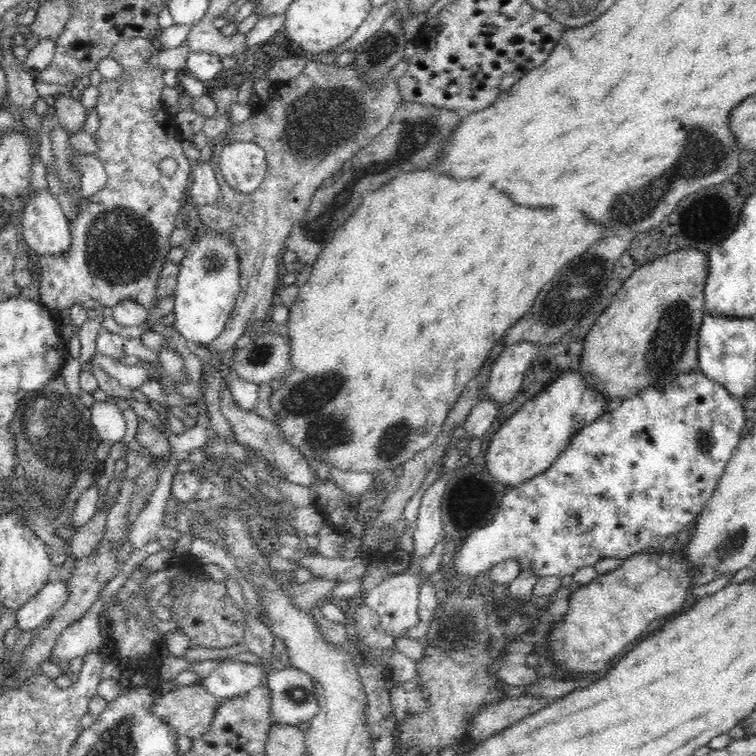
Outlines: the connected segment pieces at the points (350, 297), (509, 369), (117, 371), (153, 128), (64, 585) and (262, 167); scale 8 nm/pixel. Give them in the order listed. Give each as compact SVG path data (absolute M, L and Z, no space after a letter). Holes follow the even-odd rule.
M434 170L402 174L380 190L368 194L333 236L326 240L326 246L311 266L310 277L306 284L300 287L297 302L289 307L290 318L283 327L290 337L290 362L293 372L283 378L282 384L276 390L272 390L268 400L272 412L276 414L274 423L281 436L295 446L306 460L323 460L329 466L346 472L370 472L377 475L386 468L394 469L398 464L408 462L420 450L426 450L438 438L450 410L483 367L492 346L502 338L508 328L512 328L516 320L525 316L524 312L529 312L528 308L534 304L538 292L556 276L556 272L564 264L587 251L592 242L602 238L604 228L592 222L582 226L564 226L558 220L558 210L516 206L508 196L494 188L488 192L486 200L482 200L482 196L478 194L482 192L480 186L482 184L478 184L476 180L440 180L438 172Z
M528 342L505 346L493 363L484 395L495 400L499 409L509 404L521 389L524 372L531 365L538 347Z
M96 352L91 359L84 361L84 366L89 370L94 370L95 365L110 374L112 378L116 378L121 386L129 386L130 389L138 388L149 380L154 380L153 376L149 374L149 370L146 370L143 366L139 364L124 365L122 361L105 356L100 352Z
M132 37L122 40L111 48L111 57L122 66L124 72L115 80L102 79L98 84L100 92L97 101L97 113L100 126L92 135L98 150L94 156L102 162L107 174L107 181L101 192L94 193L86 200L77 200L78 215L69 220L71 245L68 250L56 256L41 256L36 259L36 266L42 269L40 282L41 303L50 310L62 311L72 304L84 306L87 311L114 307L124 300L134 300L147 310L154 308L157 289L164 263L170 252L170 234L176 228L176 216L183 211L187 201L186 184L193 170L193 163L182 152L180 143L168 134L168 108L163 103L161 94L166 86L163 80L164 69L152 69L147 62L151 54L160 51L159 42L152 42L144 37ZM172 157L177 161L177 169L172 175L160 171L160 162Z
M48 581L35 597L16 611L16 626L28 633L46 625L64 606L68 596L68 581Z
M254 142L228 143L218 166L230 187L247 195L260 188L268 170L264 148Z

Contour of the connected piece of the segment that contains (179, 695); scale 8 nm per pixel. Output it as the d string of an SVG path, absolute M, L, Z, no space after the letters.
M201 684L180 685L172 690L165 689L160 696L153 702L151 712L162 722L169 724L180 736L188 736L193 739L211 727L220 698L210 694Z

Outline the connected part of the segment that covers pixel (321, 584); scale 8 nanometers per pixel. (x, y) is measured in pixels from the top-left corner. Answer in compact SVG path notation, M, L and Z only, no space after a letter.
M315 576L305 583L293 585L290 590L286 591L290 593L296 607L312 610L329 597L336 586L338 586L338 581Z

